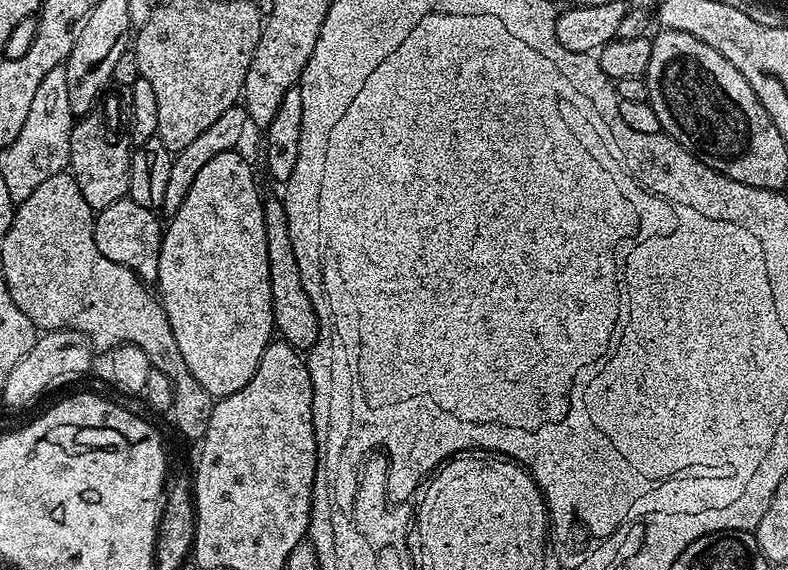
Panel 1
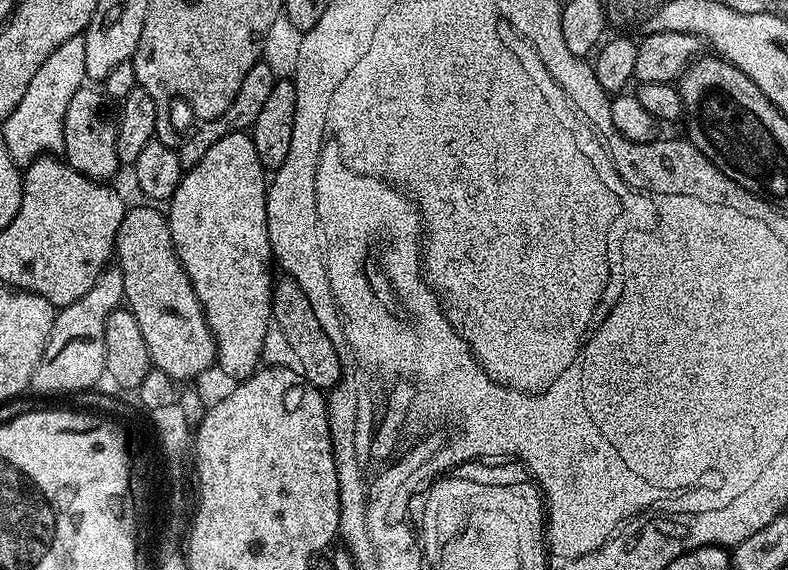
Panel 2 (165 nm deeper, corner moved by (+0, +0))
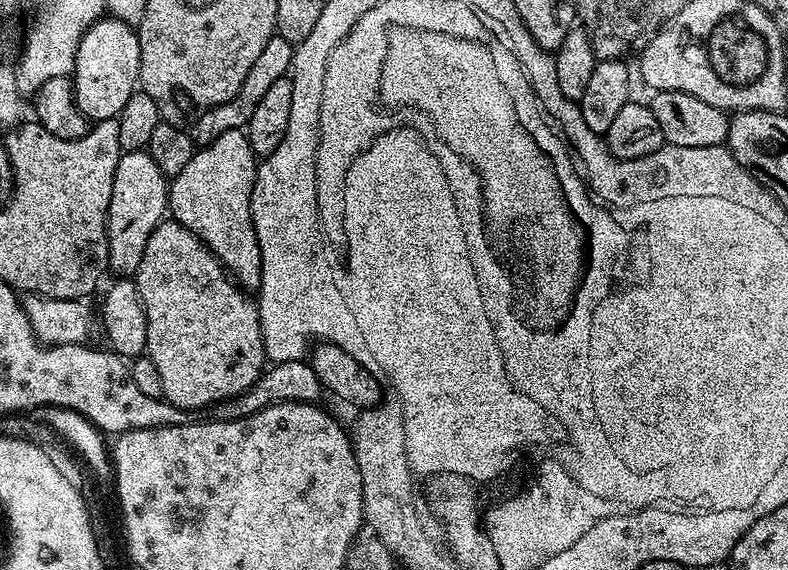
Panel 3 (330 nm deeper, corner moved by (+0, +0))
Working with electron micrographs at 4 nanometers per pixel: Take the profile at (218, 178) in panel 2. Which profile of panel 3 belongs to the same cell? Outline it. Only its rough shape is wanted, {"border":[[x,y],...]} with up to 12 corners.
{"border":[[247,131],[193,151],[168,212],[259,289]]}

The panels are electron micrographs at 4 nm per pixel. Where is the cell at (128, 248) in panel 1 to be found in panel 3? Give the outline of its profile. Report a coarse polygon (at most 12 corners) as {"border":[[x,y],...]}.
{"border":[[186,226],[135,274],[163,399],[197,410],[266,367],[260,310]]}

